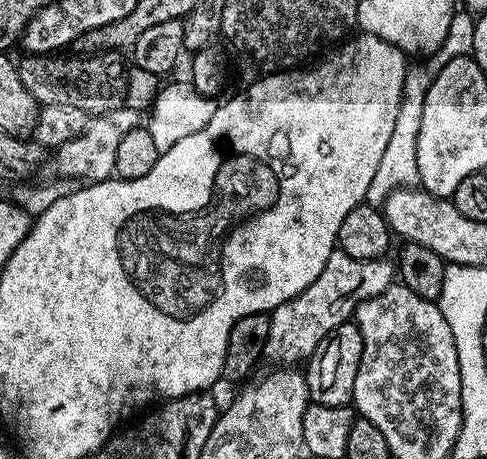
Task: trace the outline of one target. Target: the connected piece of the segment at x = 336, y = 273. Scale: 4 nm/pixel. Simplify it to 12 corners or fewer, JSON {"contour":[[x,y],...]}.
{"contour":[[333,252],[269,314],[265,350],[306,362],[393,284],[390,260]]}

